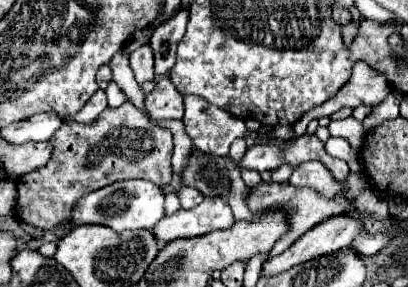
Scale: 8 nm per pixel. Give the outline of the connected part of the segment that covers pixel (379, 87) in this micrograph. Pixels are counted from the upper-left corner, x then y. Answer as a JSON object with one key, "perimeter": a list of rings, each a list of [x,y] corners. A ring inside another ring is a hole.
{"perimeter":[[[357,62],[353,66],[353,74],[351,80],[335,94],[335,98],[329,98],[329,102],[323,102],[321,106],[313,108],[311,112],[307,112],[299,122],[293,124],[293,136],[305,132],[307,124],[313,118],[321,118],[321,116],[331,116],[333,112],[349,106],[349,108],[357,108],[357,106],[377,106],[385,100],[385,96],[389,94],[389,82],[383,74],[377,74],[373,68],[369,68],[365,62]]]}

